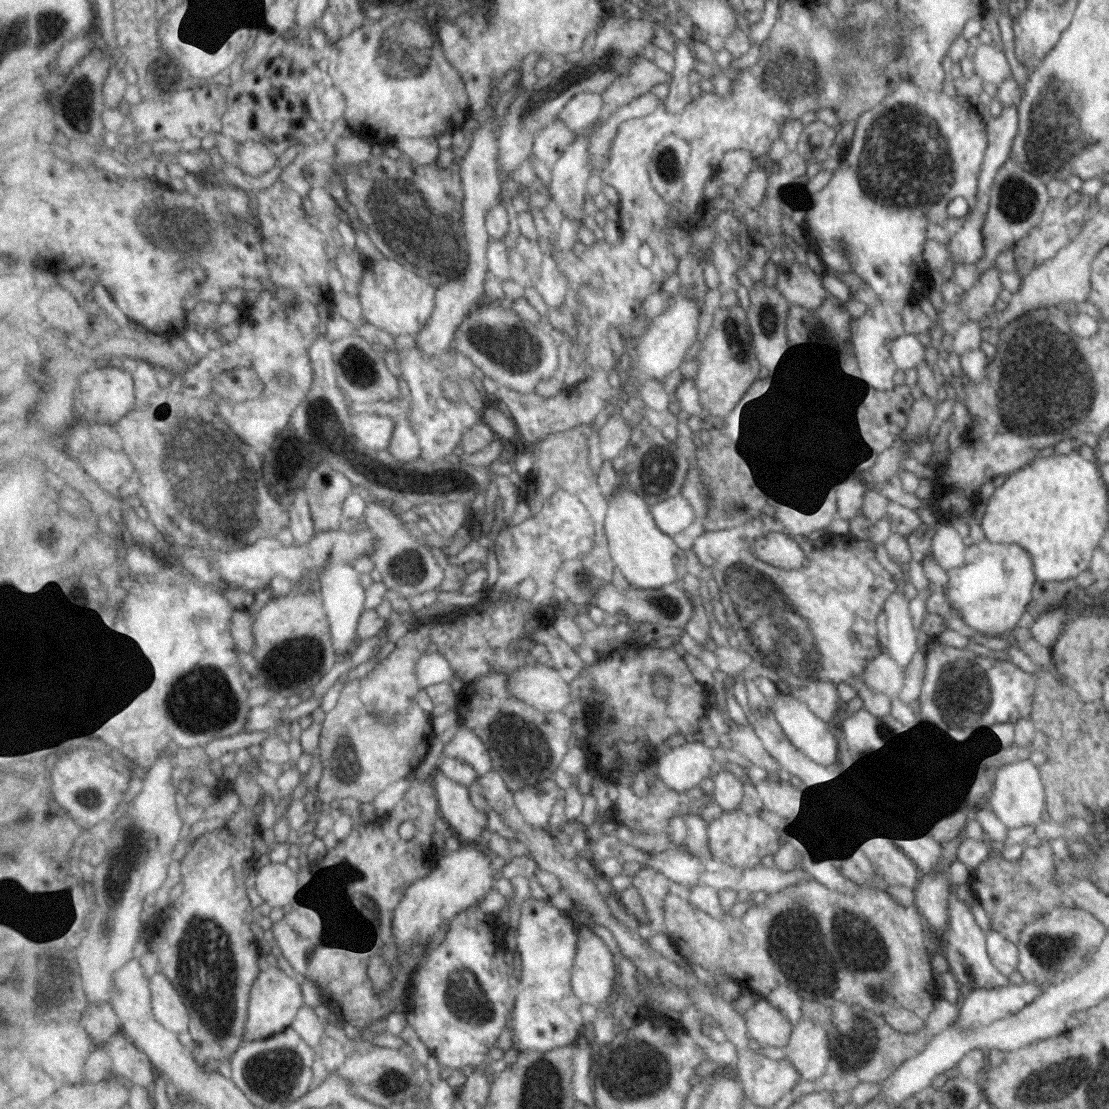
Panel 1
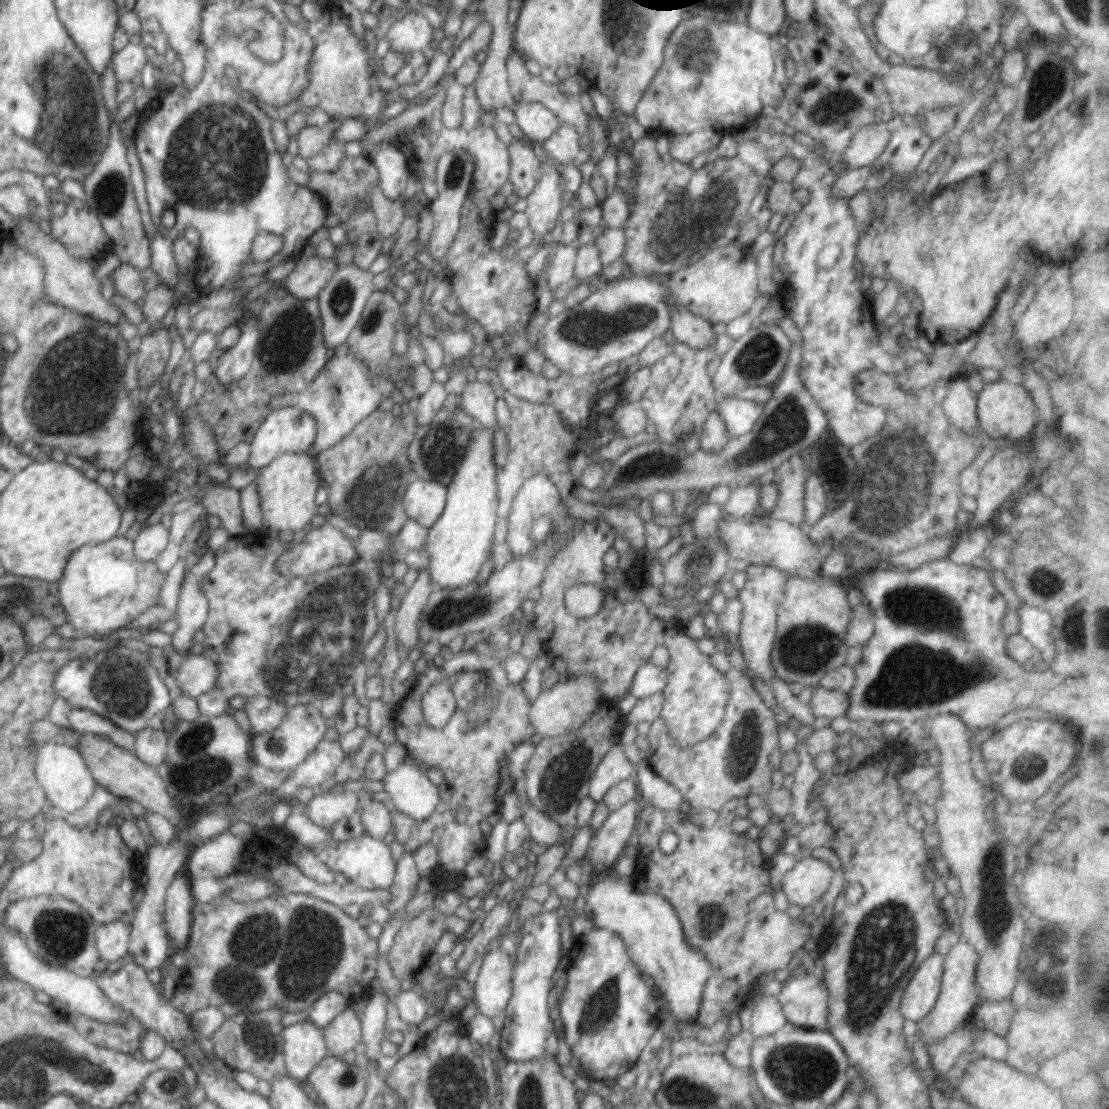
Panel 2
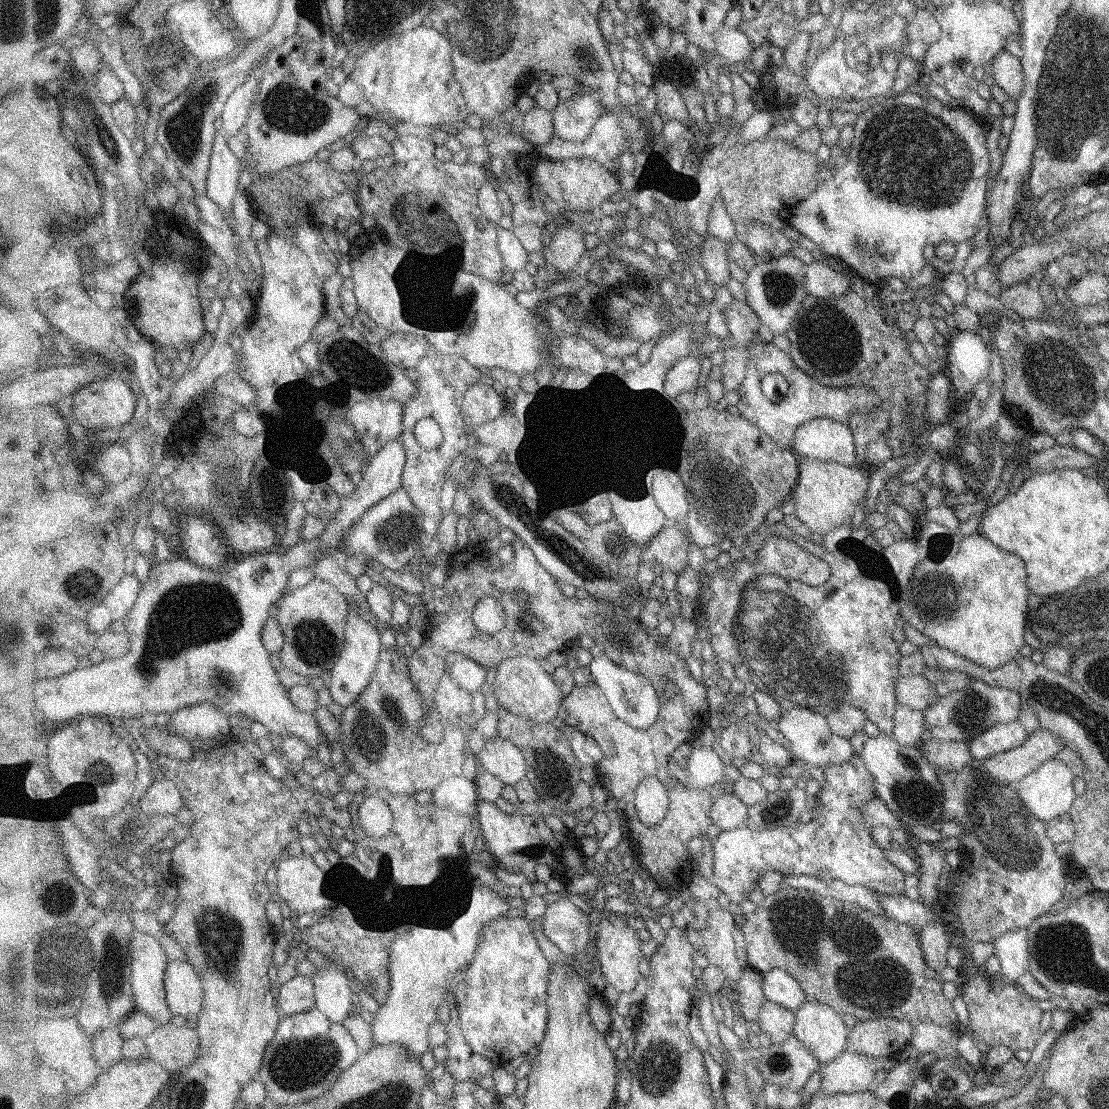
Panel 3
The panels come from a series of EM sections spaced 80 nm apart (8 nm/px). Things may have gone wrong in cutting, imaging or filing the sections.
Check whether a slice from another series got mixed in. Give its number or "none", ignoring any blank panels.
none

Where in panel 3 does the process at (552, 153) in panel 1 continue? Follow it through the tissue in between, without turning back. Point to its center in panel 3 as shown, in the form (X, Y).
(539, 129)

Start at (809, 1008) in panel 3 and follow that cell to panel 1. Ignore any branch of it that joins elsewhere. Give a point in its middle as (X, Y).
(811, 1049)

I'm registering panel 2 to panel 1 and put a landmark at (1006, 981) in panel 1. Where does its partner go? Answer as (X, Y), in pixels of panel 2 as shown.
(117, 964)

